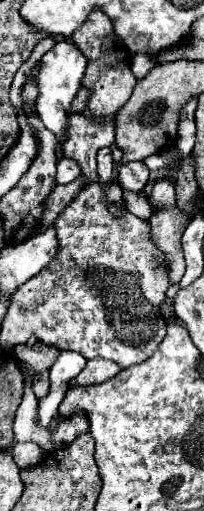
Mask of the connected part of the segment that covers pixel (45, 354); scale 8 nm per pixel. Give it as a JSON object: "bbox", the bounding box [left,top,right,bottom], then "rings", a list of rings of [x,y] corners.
{"bbox":[17,343,61,373],"rings":[[[35,343],[31,349],[27,345],[17,345],[19,361],[25,361],[25,363],[33,365],[37,373],[49,369],[57,361],[59,353],[61,353],[61,349],[47,347],[47,345],[41,345],[41,343]]]}

